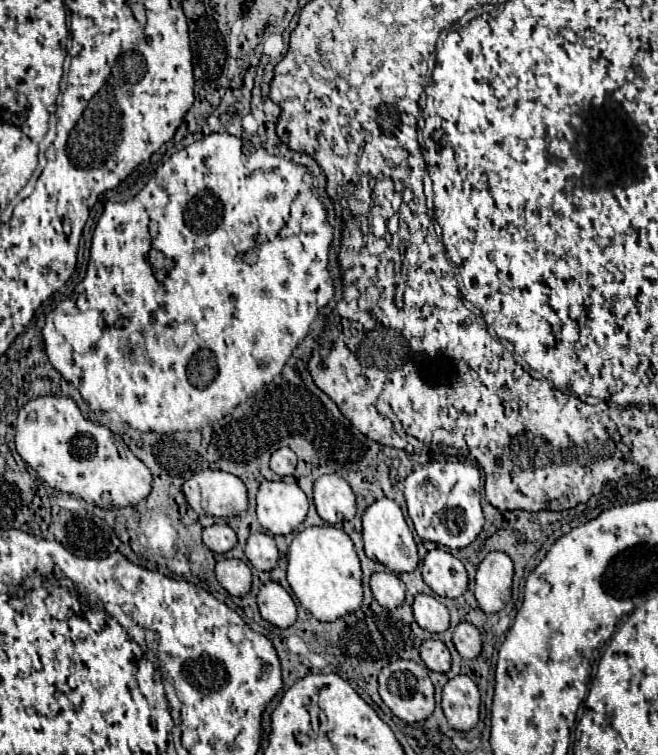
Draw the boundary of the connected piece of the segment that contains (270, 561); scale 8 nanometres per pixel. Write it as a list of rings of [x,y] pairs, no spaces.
[[[257,532],[257,534],[249,536],[247,546],[245,546],[245,556],[253,564],[253,568],[263,570],[263,572],[271,572],[277,566],[279,550],[275,546],[273,536]]]

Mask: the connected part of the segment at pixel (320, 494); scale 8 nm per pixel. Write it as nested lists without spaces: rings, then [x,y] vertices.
[[[337,474],[321,476],[313,488],[319,516],[329,524],[343,524],[355,518],[355,494],[351,486]]]

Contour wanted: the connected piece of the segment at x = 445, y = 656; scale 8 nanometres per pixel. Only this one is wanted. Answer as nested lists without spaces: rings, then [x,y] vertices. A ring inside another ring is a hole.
[[[431,638],[431,640],[423,642],[421,660],[433,672],[447,672],[451,668],[451,654],[449,654],[447,646],[437,638]]]

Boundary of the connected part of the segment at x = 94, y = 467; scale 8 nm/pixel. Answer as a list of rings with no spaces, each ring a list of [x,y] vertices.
[[[39,396],[25,404],[19,412],[16,422],[15,447],[19,456],[37,472],[37,476],[47,482],[51,488],[67,494],[75,494],[83,498],[85,502],[99,506],[99,508],[125,508],[125,506],[137,506],[141,500],[145,500],[151,494],[151,482],[153,476],[149,468],[131,454],[127,444],[101,424],[89,422],[77,408],[77,404],[71,398],[65,396]]]

